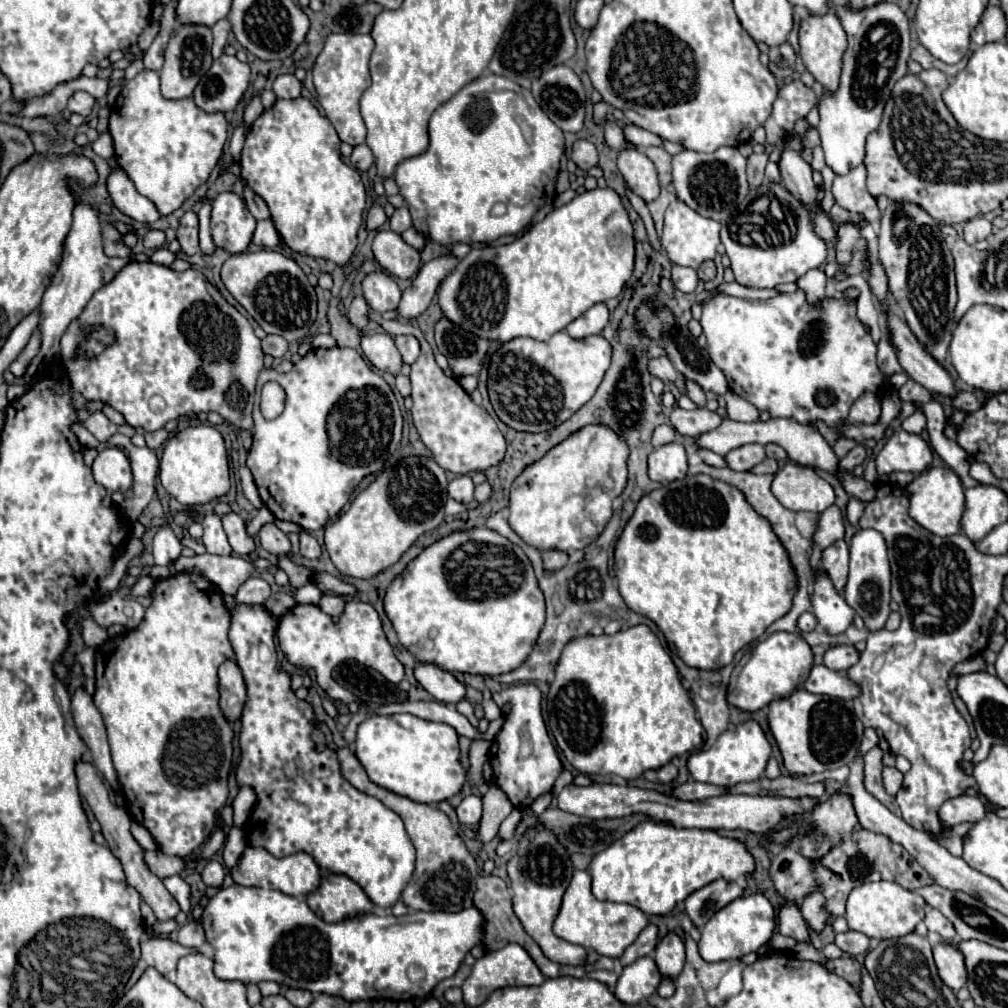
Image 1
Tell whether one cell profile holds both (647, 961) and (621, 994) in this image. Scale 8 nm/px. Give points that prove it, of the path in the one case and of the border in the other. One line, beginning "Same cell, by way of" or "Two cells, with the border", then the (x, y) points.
Same cell, by way of (623, 986)

